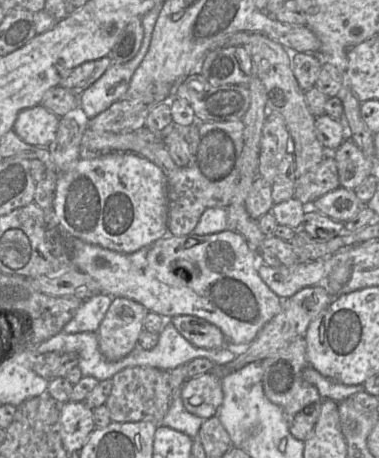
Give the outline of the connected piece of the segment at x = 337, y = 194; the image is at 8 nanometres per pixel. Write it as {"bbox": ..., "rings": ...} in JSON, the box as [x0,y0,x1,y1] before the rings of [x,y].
{"bbox":[311,186,363,223],"rings":[[[341,186],[317,198],[311,205],[321,214],[342,223],[354,218],[363,206],[354,190]]]}

